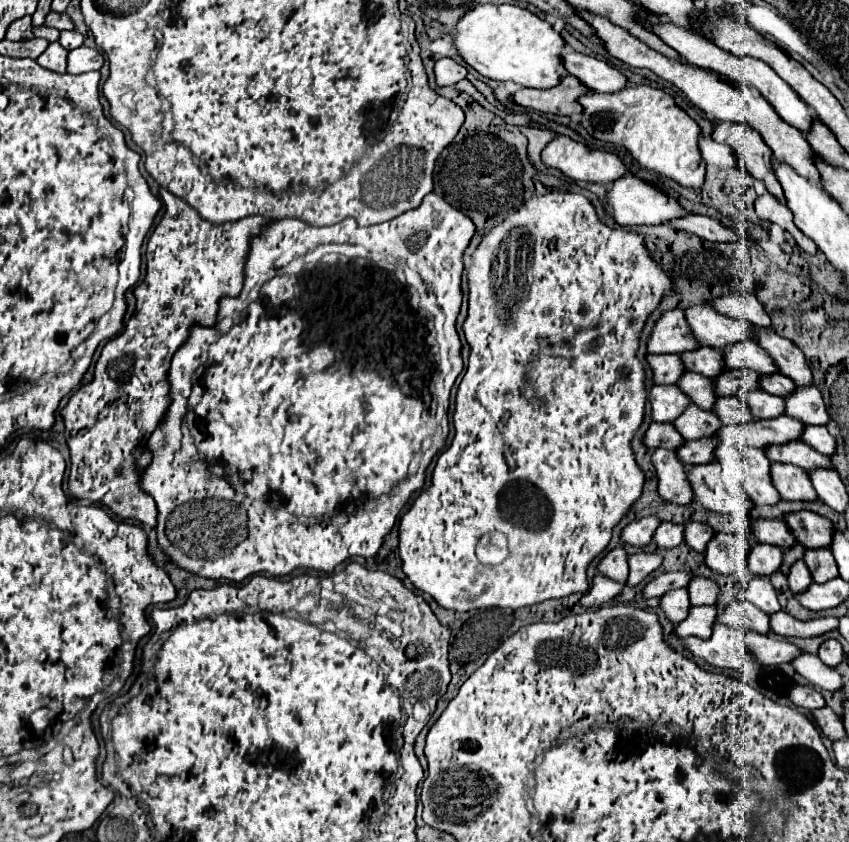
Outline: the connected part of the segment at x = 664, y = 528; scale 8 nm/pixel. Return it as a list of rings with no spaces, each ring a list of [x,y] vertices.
[[[662,522],[660,528],[656,530],[654,542],[660,548],[676,548],[684,542],[684,524],[672,524],[672,522]]]

